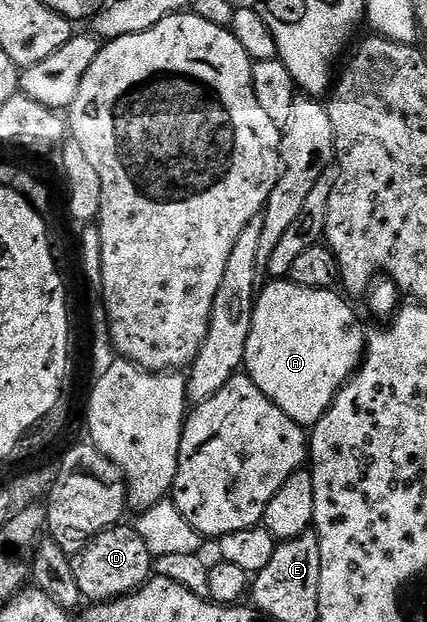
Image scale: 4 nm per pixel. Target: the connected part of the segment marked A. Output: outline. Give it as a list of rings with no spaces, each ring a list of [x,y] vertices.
[[[290,280],[268,283],[264,290],[262,287],[258,291],[255,299],[249,344],[245,344],[245,370],[277,408],[284,410],[300,426],[311,428],[325,416],[341,387],[347,385],[348,378],[359,369],[365,353],[365,330],[363,334],[359,318],[350,306],[352,303],[342,293],[335,294],[334,289],[314,290]]]

